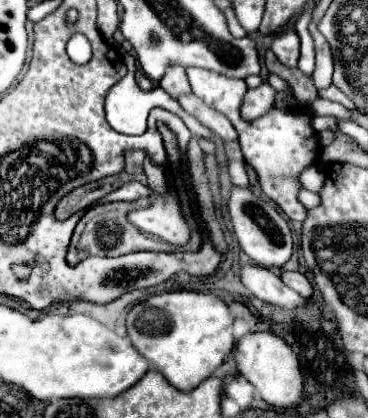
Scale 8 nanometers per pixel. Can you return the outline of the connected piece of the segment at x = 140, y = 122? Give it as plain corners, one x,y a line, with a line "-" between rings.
125,54
124,64
127,67
127,76
125,76
123,80
119,80
119,82
109,90
109,94
107,94
107,98
105,98
107,122
109,122
115,130
119,130
119,132
123,132
123,134
143,134
145,128
147,128
147,114
149,114
149,110
151,110
153,106
161,106
161,108
167,108
167,110
179,114
181,120
185,122
185,126
191,130
191,134
193,134
195,138
207,138
207,140
213,138
213,132
209,132
209,130
207,130
203,124
199,124
193,116
187,116
187,114
183,112
183,108
179,106
179,102
177,102
177,100
171,100
171,96
167,96
167,92
163,92
161,86
155,88
155,90
151,90
151,92
139,90
139,86
137,86
137,82
135,82
135,71
137,70
136,59
131,54

